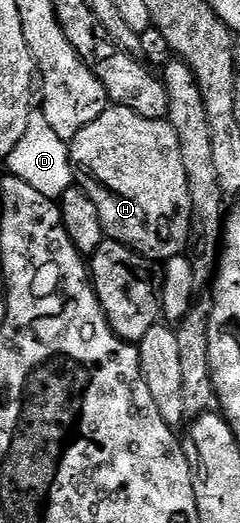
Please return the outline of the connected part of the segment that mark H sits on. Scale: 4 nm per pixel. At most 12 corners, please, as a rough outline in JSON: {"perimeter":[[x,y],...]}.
{"perimeter":[[106,106],[69,143],[108,238],[164,261],[193,210],[177,131]]}

